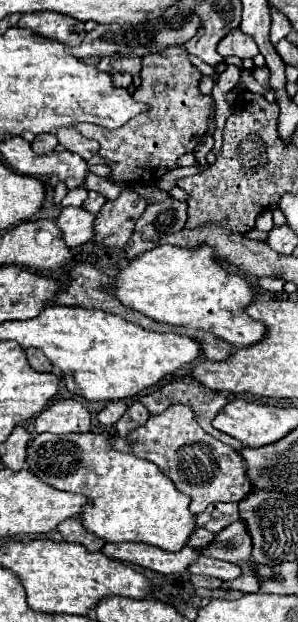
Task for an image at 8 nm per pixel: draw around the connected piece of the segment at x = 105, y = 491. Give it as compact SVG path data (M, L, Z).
M41 433L27 447L27 465L47 485L87 495L93 505L83 509L81 523L105 541L139 541L175 553L189 543L191 533L197 529L189 511L191 499L177 491L171 479L153 463L111 449L103 435Z

